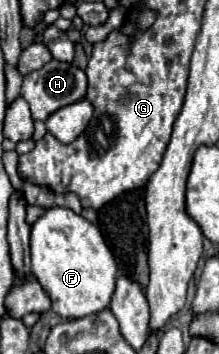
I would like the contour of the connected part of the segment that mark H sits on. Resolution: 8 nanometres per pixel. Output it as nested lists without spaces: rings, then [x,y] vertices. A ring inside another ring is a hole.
[[[50,60],[40,70],[34,70],[34,72],[24,76],[20,96],[30,104],[30,112],[32,112],[34,120],[46,120],[58,108],[68,106],[72,102],[78,102],[78,100],[82,100],[86,96],[86,74],[80,68],[76,68],[76,66],[68,64],[68,62]]]

